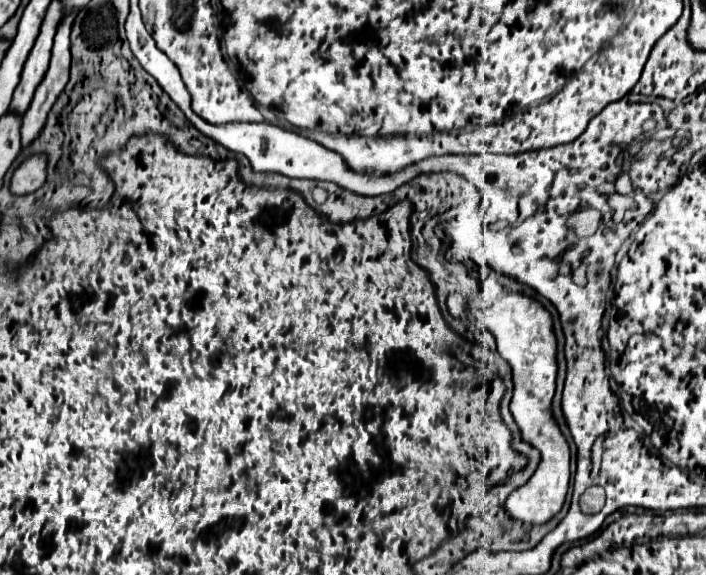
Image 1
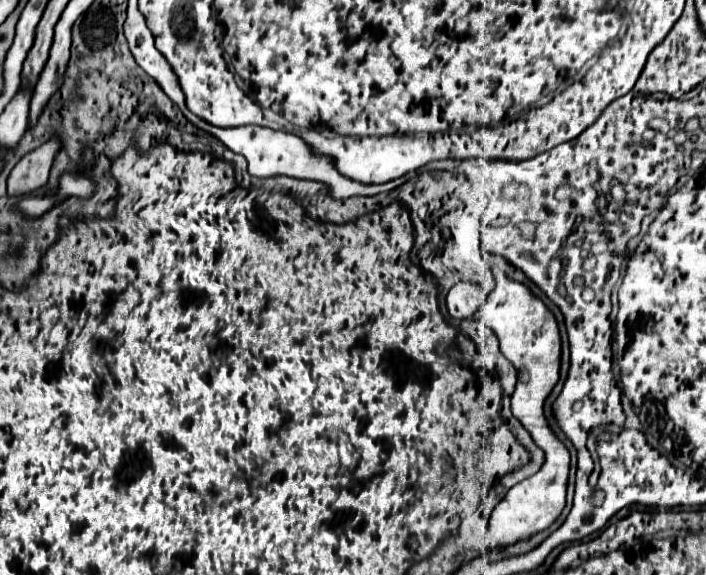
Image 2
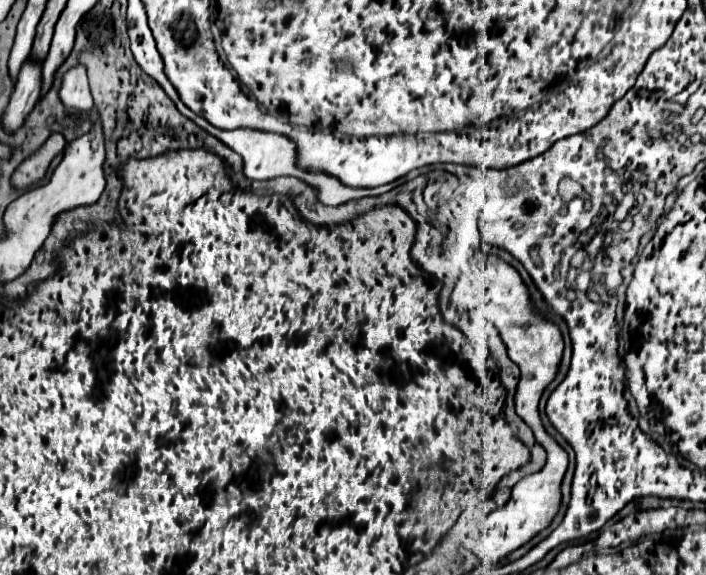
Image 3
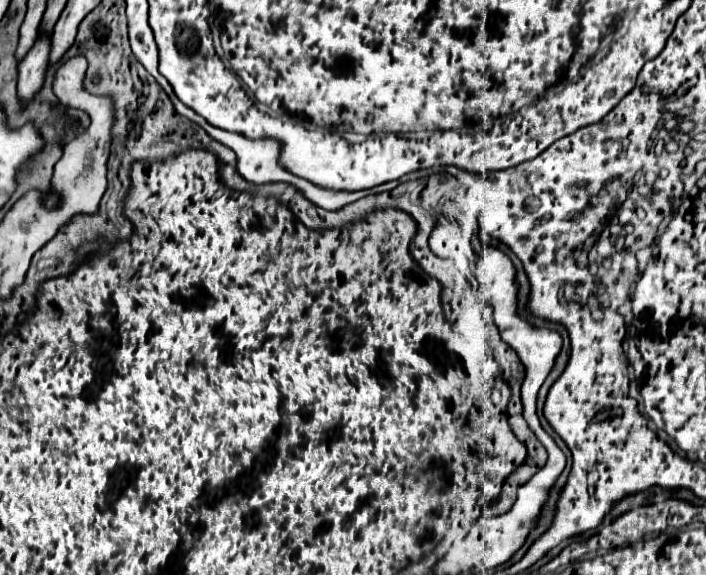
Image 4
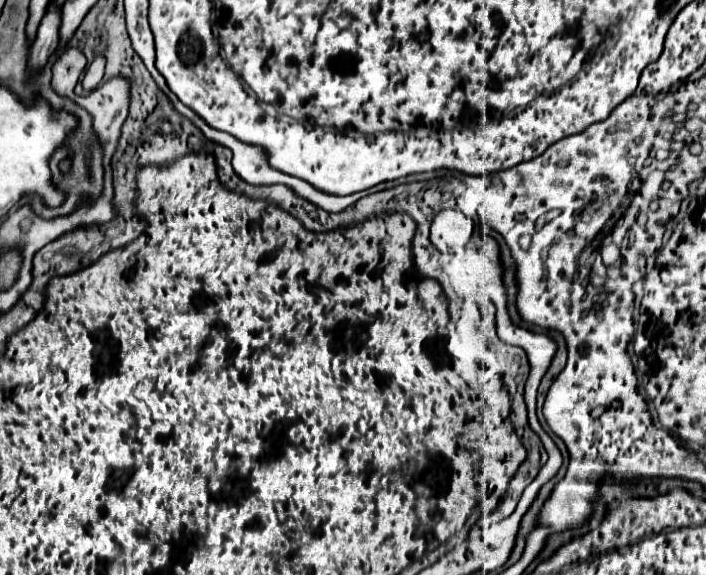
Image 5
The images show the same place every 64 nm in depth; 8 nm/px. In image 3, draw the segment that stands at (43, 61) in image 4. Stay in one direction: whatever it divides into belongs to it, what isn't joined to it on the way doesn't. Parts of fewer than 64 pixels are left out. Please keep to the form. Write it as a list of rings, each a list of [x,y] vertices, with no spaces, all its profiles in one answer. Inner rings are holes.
[[[28,58],[16,78],[16,90],[4,114],[4,128],[14,132],[22,126],[26,114],[34,108],[42,94],[42,62]]]

